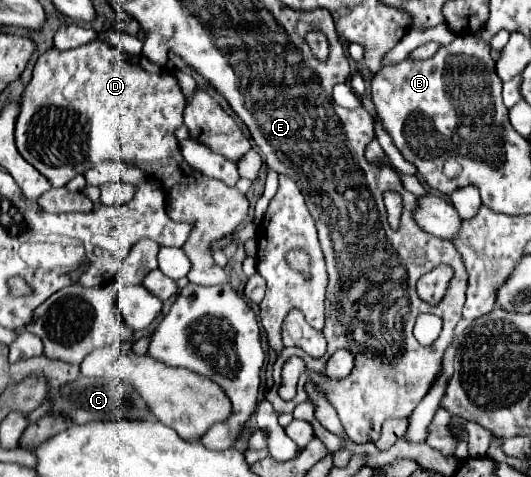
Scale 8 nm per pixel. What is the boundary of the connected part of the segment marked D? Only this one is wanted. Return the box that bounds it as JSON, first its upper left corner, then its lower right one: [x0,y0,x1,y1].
[16,41,248,285]

